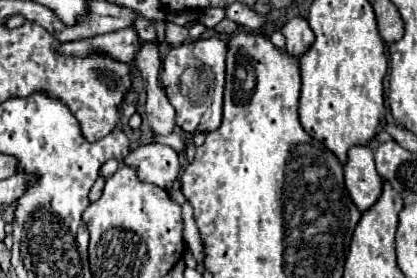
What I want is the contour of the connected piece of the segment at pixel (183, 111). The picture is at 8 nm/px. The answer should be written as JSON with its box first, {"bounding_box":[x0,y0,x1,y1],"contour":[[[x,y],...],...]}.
{"bounding_box":[161,35,227,132],"contour":[[[214,35],[210,38],[187,40],[179,46],[173,46],[161,70],[163,90],[175,108],[175,122],[185,132],[209,132],[219,128],[221,124],[221,108],[223,108],[223,84],[226,77],[227,44]]]}

